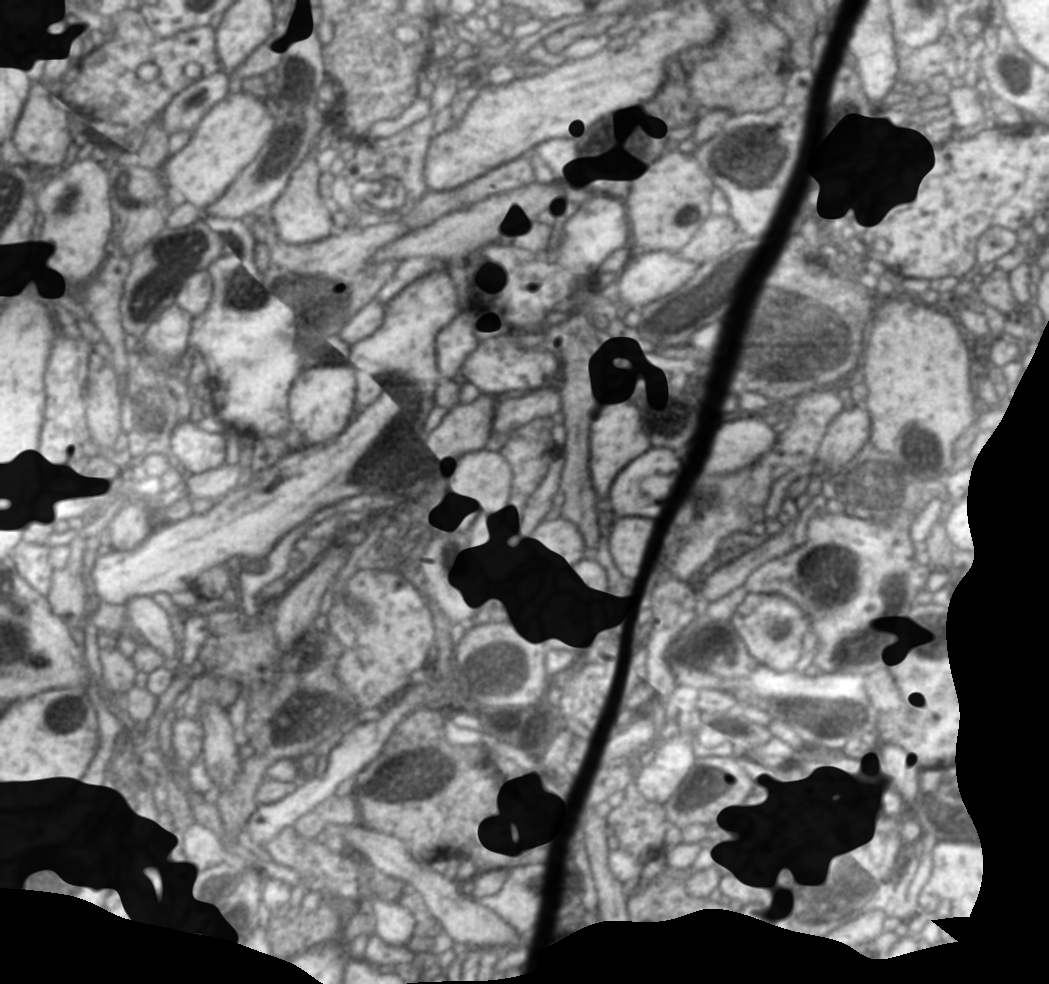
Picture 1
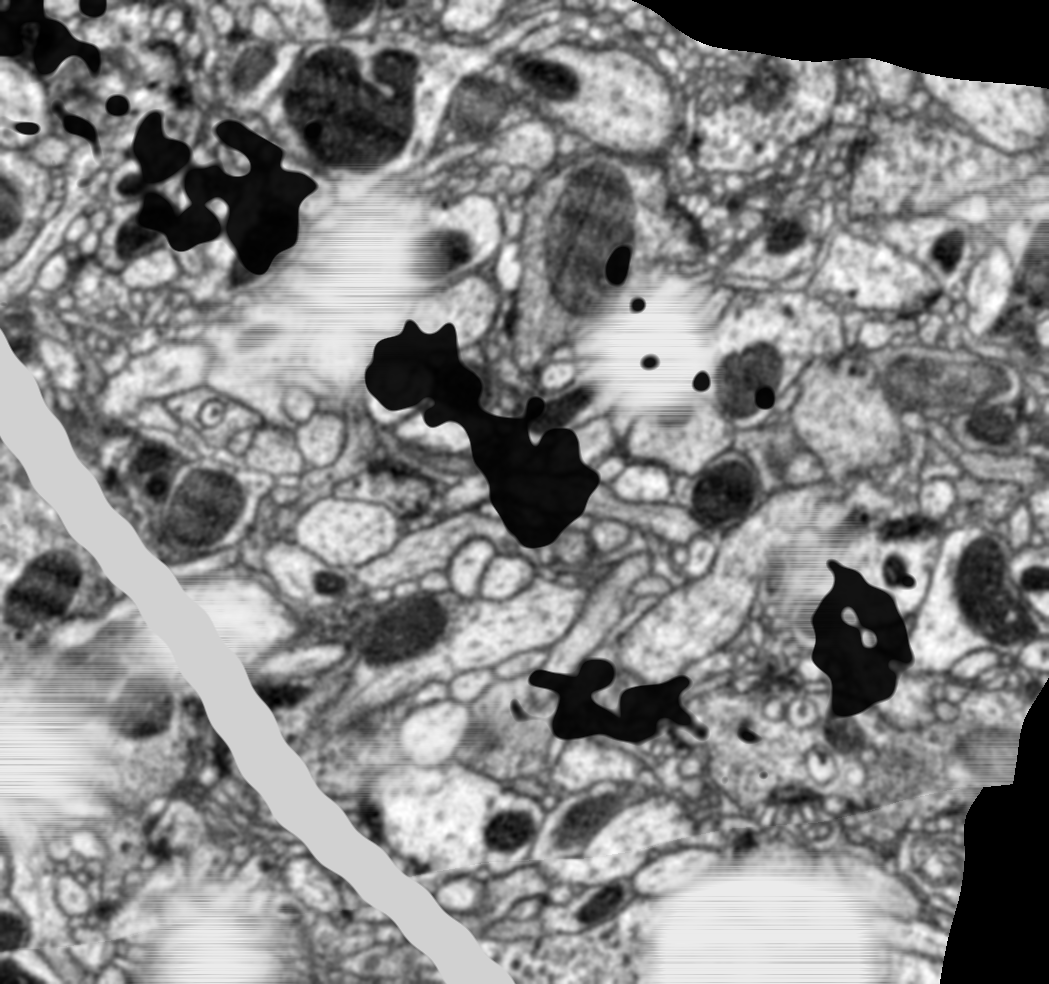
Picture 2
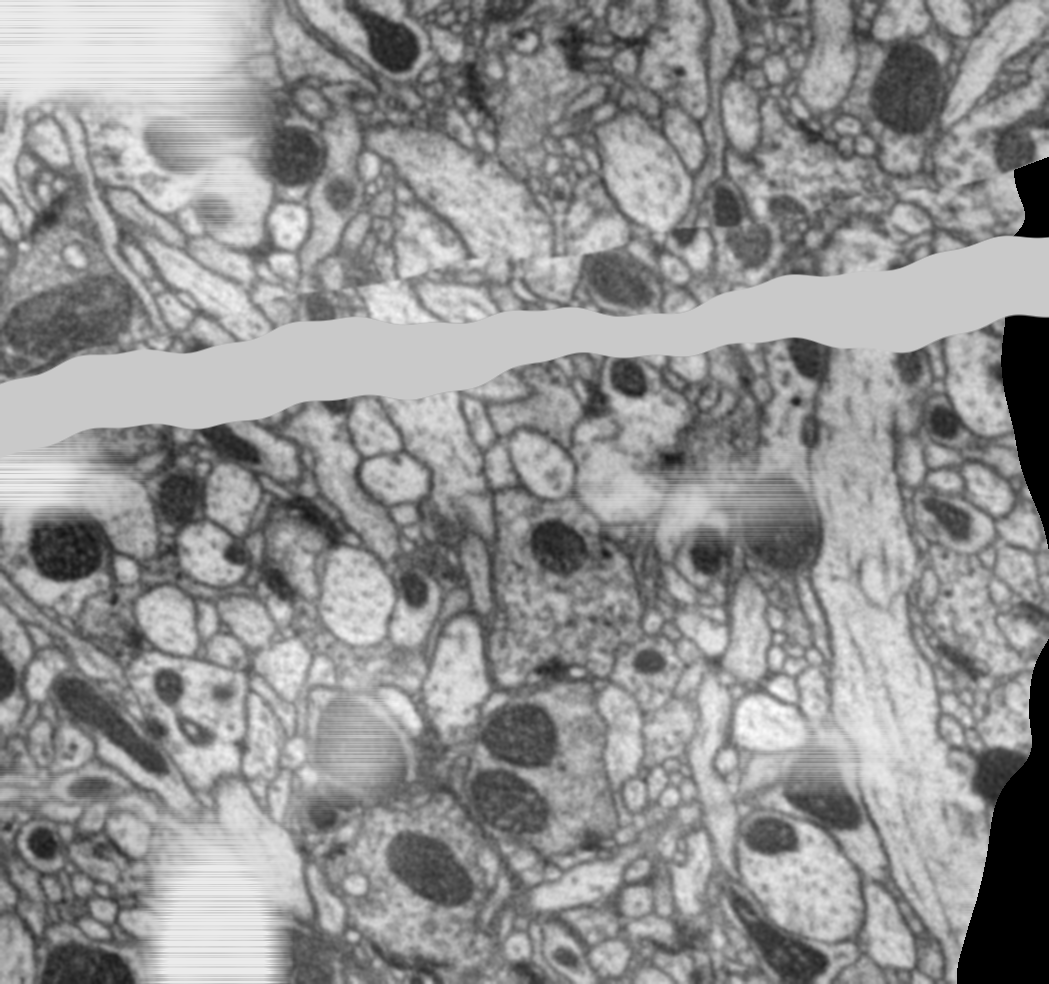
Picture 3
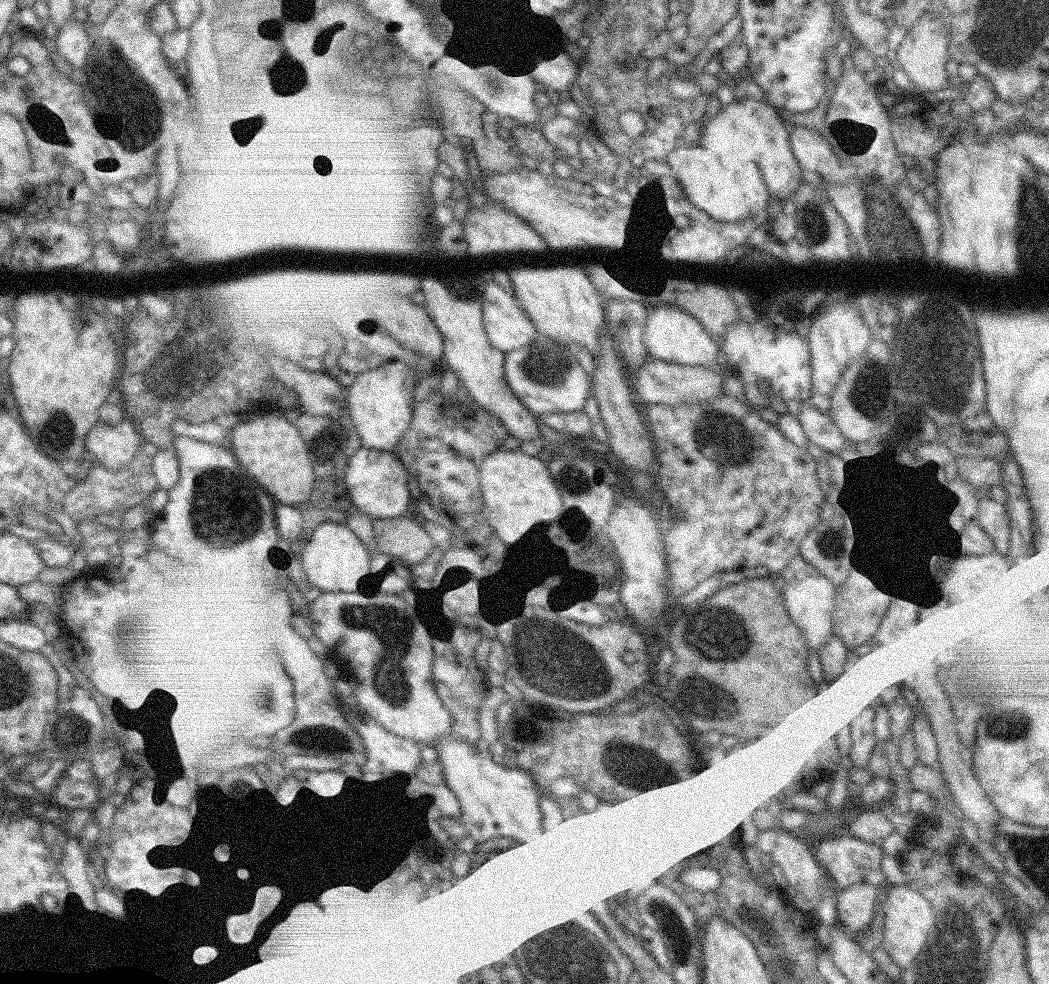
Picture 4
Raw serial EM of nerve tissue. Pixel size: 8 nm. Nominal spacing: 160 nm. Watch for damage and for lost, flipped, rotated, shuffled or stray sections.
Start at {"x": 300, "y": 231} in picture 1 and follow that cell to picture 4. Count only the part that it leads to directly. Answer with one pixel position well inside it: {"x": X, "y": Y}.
{"x": 703, "y": 245}

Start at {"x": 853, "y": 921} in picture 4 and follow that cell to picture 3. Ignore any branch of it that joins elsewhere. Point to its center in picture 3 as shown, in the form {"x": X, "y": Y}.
{"x": 609, "y": 959}

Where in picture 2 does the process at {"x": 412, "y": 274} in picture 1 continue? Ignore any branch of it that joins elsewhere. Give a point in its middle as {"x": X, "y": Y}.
{"x": 528, "y": 662}

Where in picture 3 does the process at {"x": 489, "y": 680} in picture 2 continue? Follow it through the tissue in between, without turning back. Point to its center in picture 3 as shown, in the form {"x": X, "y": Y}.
{"x": 498, "y": 469}

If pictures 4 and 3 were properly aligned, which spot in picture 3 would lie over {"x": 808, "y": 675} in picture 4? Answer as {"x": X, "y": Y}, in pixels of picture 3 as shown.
{"x": 607, "y": 782}

